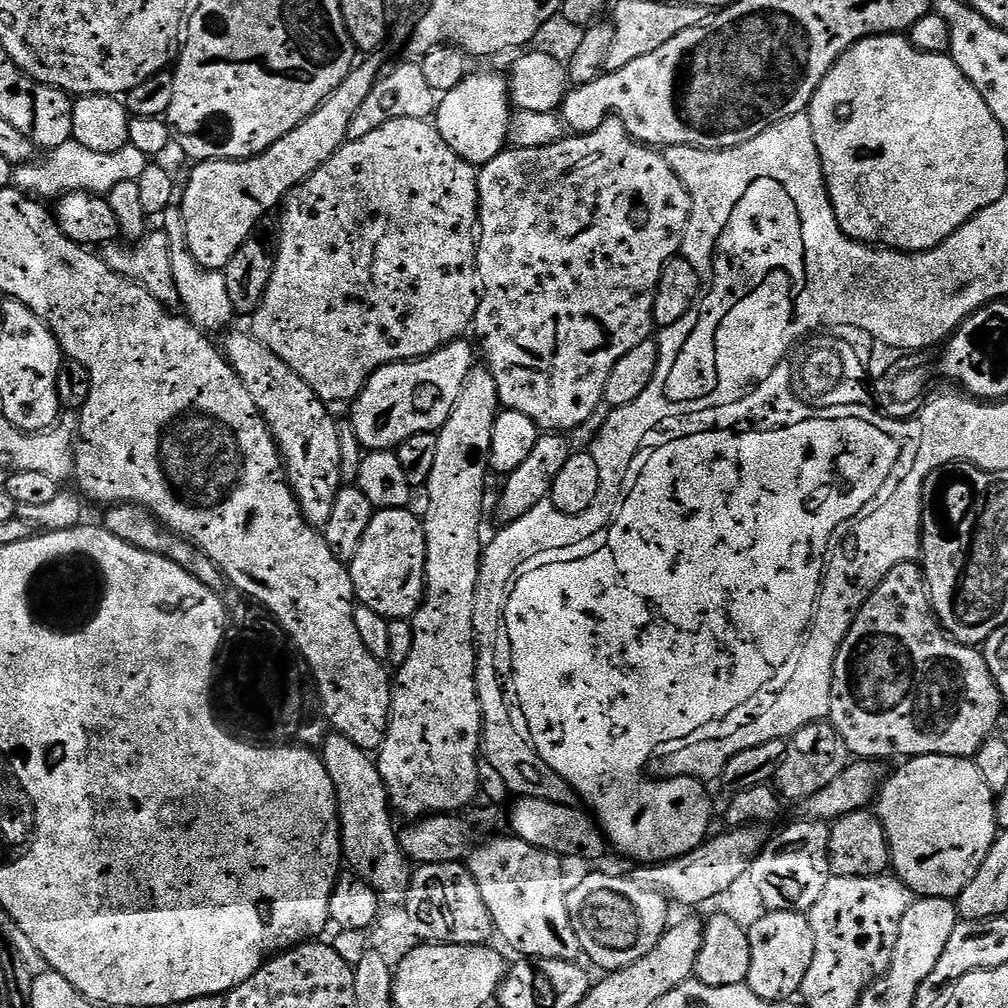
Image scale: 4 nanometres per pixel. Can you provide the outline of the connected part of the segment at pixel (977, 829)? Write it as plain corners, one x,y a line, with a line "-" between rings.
913,756
892,777
883,781
874,804
888,835
892,851
890,868
917,897
947,896
956,898
978,874
990,846
996,841
996,800
992,788
986,786
982,770
975,759
962,756

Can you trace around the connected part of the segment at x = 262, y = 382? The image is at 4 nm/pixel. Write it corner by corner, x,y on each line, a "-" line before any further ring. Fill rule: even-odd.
229,331
222,343
222,352
228,361
228,365
232,367
238,374
238,378
242,378
242,382
246,386
246,390
250,390
250,398
254,398
254,402
258,406
260,413
264,415
264,420
268,423
268,428
272,431
272,436
276,439
276,445
280,447
280,454
284,458
284,471
288,474
288,485
292,487
292,493
296,495
296,501
300,504
302,514
308,520
313,528
323,529
326,522
330,522
330,510
334,510
334,498
340,492
342,481
340,479
340,429
337,421
332,421
329,405
325,401
318,398
318,394
314,394
314,390
310,390
310,386
306,386
306,382
302,382
302,378
298,378
298,374
294,374
294,370
290,370
290,366
286,366
286,362
282,362
282,358
278,358
278,354
274,354
274,350
270,350
270,346
266,346
251,331
244,332

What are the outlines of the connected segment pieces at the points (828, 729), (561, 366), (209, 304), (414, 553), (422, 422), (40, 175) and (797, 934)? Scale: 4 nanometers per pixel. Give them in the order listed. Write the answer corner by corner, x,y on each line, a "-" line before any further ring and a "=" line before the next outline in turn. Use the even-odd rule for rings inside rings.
828,720
806,725
789,739
787,745
787,752
776,768
774,777
777,793
785,801
807,801
818,790
825,788
833,781
837,777
838,771
847,767
850,756
841,736
837,734
836,728
=
611,115
598,126
598,130
572,134
557,144
541,148
509,147
478,172
480,218
476,242
476,275
482,285
480,305
476,311
474,333
484,347
486,366
494,374
498,386
498,398
509,412
526,414
544,432
568,434
582,426
604,400
606,378
610,370
618,366
622,354
630,354
634,346
649,339
654,332
652,311
656,287
666,262
683,249
684,236
688,232
688,215
692,212
692,195
670,166
667,155
655,147
642,144
629,134
619,116
=
174,202
160,215
161,227
170,241
170,260
173,263
174,282
177,283
181,307
185,317
192,324
205,331
227,329
236,318
236,313
227,293
223,271
201,266
190,253
189,239
186,238
185,215
179,203
=
381,508
373,511
370,526
362,534
362,546
354,554
351,564
347,565
352,576
352,589
356,592
357,601
363,607
374,610
385,620
408,620
415,616
424,598
424,571
426,570
426,534
424,522
419,515
407,508
=
461,338
420,360
387,364
368,379
351,405
350,423
365,450
395,450
406,438
423,432
439,433
450,418
458,394
474,366
472,348
=
74,139
51,149
43,156
45,157
39,157
19,165
14,172
15,185
21,191
40,198
45,198
44,196
59,198
65,192
109,194
120,182
139,181
150,163
149,156
142,154
142,150
134,150
134,146
129,143
122,150
101,154
98,150
90,150
87,146
82,146
=
768,910
763,914
746,928
750,942
750,974
746,983
758,998
773,1002
788,1000
799,993
806,970
814,962
814,930
803,912

